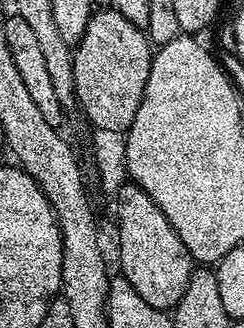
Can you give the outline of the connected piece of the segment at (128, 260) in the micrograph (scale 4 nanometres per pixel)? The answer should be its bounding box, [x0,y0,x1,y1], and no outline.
[117,182,195,310]

